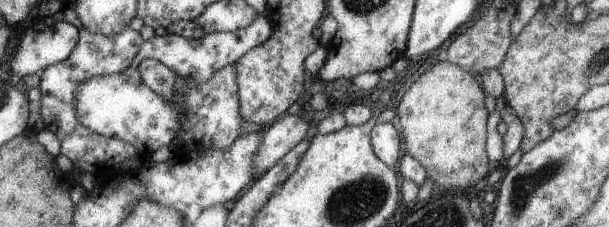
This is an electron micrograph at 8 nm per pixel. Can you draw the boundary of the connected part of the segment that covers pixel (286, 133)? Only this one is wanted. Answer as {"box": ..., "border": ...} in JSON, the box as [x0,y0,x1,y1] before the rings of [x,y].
{"box":[255,114,309,172],"border":[[[287,114],[282,120],[266,127],[261,148],[255,155],[257,169],[266,172],[288,155],[298,143],[306,140],[309,134],[307,122],[297,115]]]}

